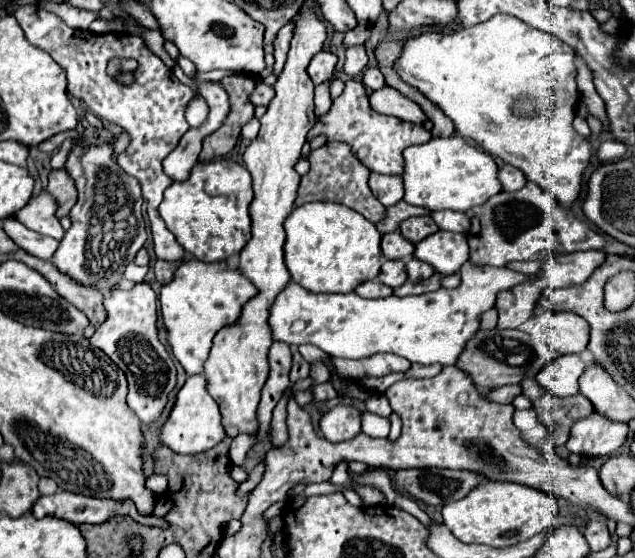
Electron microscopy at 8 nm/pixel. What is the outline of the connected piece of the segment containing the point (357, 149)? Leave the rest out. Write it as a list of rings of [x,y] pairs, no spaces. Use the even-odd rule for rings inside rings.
[[[355,79],[345,83],[345,91],[337,99],[333,99],[329,113],[319,117],[319,121],[309,131],[309,139],[313,139],[319,133],[325,133],[329,141],[349,143],[357,159],[367,169],[375,173],[385,173],[385,175],[401,175],[403,173],[403,157],[401,157],[403,149],[409,145],[427,143],[431,139],[431,133],[423,125],[405,123],[397,117],[389,117],[389,115],[381,115],[373,111],[369,105],[369,95],[367,95],[365,85]],[[365,145],[367,145],[367,153],[365,153]]]

